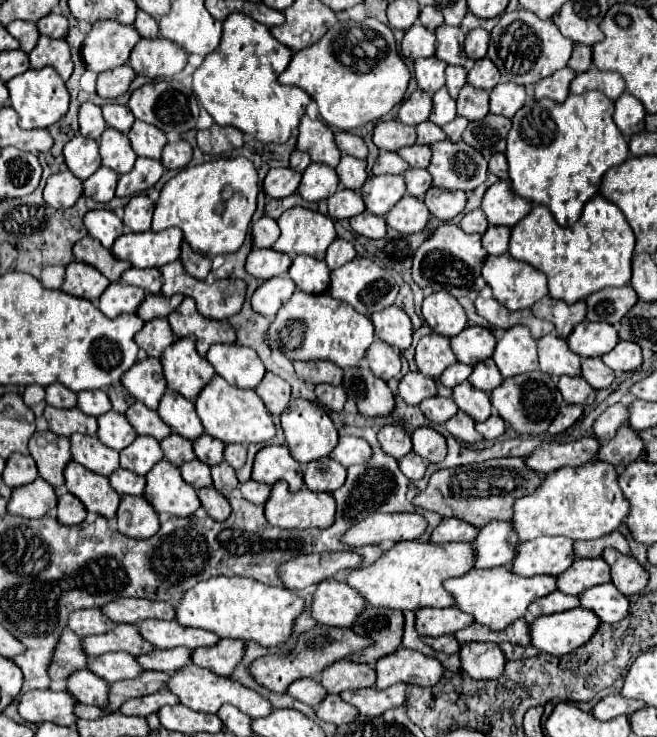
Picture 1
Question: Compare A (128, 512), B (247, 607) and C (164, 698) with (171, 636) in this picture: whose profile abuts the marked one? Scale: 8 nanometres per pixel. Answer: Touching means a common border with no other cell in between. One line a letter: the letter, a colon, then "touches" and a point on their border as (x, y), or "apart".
A: apart
B: touches (197, 628)
C: apart

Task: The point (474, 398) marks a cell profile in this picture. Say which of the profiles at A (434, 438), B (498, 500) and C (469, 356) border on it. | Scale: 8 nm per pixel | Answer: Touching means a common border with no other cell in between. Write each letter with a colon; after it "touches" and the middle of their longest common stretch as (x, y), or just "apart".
A: apart
B: apart
C: apart

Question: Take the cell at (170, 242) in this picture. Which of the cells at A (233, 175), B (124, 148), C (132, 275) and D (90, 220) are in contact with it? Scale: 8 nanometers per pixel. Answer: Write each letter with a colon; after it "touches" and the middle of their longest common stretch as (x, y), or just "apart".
A: touches (170, 227)
B: apart
C: touches (145, 267)
D: touches (116, 238)

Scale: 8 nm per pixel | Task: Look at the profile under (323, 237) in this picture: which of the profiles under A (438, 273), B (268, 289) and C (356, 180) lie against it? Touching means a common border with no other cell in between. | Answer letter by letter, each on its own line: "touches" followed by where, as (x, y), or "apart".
A: apart
B: apart
C: apart

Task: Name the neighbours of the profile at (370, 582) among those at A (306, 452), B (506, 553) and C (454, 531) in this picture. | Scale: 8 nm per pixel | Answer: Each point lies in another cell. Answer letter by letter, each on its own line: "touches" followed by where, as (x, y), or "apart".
A: apart
B: touches (474, 555)
C: touches (449, 542)

